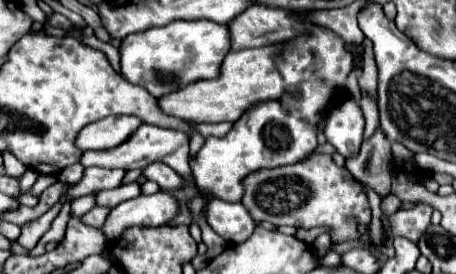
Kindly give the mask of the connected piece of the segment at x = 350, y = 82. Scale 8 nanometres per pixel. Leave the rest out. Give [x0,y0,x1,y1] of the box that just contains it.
[346,67,360,103]

